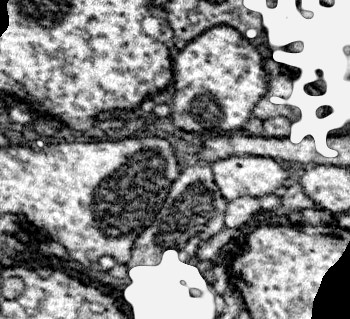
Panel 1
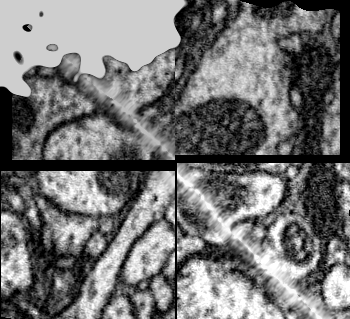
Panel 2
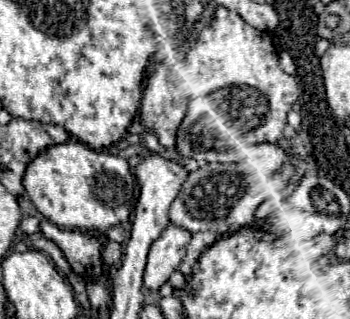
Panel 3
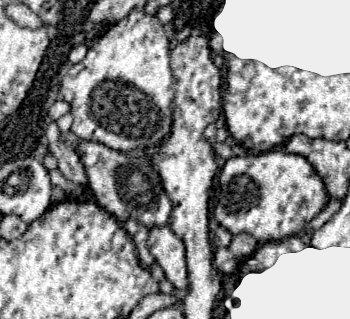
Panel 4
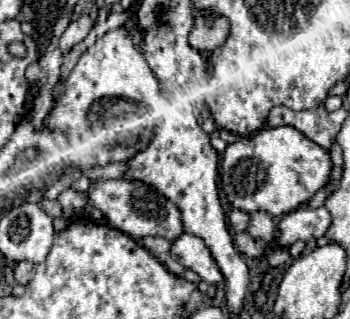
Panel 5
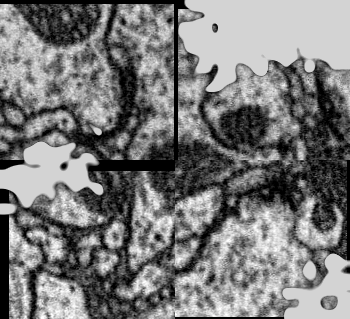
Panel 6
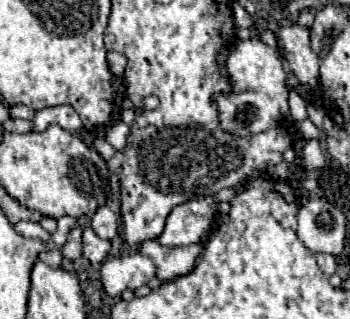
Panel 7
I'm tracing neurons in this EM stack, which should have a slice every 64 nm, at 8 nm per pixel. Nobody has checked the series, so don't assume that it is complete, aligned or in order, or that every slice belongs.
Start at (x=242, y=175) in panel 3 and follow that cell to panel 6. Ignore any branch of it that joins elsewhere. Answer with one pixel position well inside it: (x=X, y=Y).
(x=195, y=215)

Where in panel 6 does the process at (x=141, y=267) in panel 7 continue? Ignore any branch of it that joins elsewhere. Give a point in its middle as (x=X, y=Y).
(x=149, y=280)

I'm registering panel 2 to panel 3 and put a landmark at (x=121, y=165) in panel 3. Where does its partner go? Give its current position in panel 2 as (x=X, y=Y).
(x=141, y=148)

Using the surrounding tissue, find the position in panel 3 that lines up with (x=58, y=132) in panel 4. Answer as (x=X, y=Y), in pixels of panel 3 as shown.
(x=294, y=147)

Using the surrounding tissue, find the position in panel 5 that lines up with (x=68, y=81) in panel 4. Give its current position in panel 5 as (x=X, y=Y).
(x=55, y=109)

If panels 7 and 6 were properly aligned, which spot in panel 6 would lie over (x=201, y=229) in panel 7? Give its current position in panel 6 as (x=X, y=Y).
(x=198, y=226)

